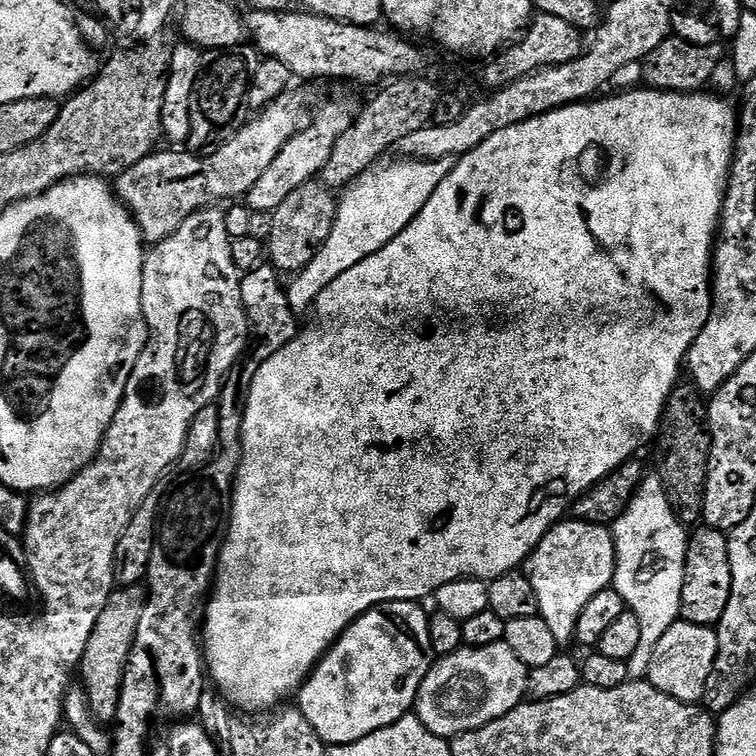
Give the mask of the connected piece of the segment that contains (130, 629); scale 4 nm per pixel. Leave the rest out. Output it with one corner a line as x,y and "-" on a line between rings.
120,586
106,602
98,622
94,622
94,634
86,642
86,650
78,665
79,683
90,702
90,710
97,722
108,726
118,714
118,702
122,694
122,678
130,650
134,646
134,634
138,634
138,621
142,619
142,606
146,592
140,586

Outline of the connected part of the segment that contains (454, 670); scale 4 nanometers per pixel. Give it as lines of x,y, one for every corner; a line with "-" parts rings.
503,642
481,648
460,648
433,663
416,695
414,715
430,734
455,738
478,730
514,710
528,691
529,668

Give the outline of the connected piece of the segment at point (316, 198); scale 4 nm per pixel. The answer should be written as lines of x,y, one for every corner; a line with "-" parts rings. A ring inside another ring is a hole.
319,182
303,184
291,192
282,206
271,212
273,226
266,241
266,256
272,267
281,274
298,274
310,266
310,262
314,262
314,254
318,254
326,238
330,238
337,207
338,200
333,189
325,188

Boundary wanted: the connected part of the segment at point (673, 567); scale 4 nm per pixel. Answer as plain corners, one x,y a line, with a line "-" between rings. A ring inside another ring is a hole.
645,475
630,506
611,525
616,547
616,579
614,587
622,594
625,605
642,622
642,642
628,659
628,675
632,680
644,680
654,658
662,634
680,620
682,582
686,570
686,550
689,533
676,517
672,500
659,475

